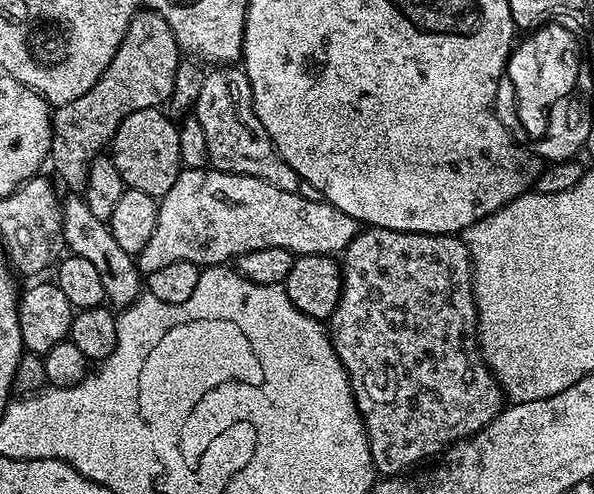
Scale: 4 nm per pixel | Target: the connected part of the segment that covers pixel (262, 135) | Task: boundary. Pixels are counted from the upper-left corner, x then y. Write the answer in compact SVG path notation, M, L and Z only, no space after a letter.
M217 66L206 71L195 105L195 119L203 126L207 137L207 154L212 167L221 172L266 180L271 186L279 186L279 190L298 191L299 178L277 152L267 130L263 130L263 122L259 122L253 109L249 80L240 67Z

